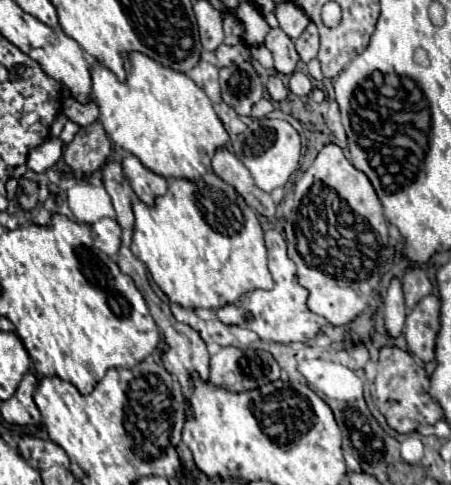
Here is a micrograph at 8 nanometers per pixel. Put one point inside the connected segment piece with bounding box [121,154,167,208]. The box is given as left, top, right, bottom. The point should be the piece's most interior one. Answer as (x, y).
(148, 186)

